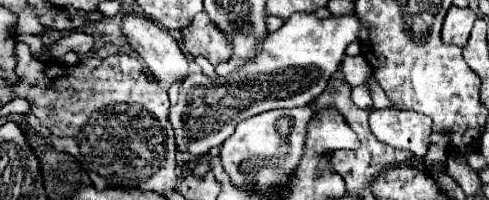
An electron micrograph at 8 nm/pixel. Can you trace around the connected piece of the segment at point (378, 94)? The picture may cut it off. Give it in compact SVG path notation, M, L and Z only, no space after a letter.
M371 77L371 79L367 79L365 85L369 87L369 93L371 93L371 99L373 99L373 107L375 107L375 109L391 107L391 103L387 101L387 95L385 95L383 87L379 87L379 81L375 81L375 79Z

